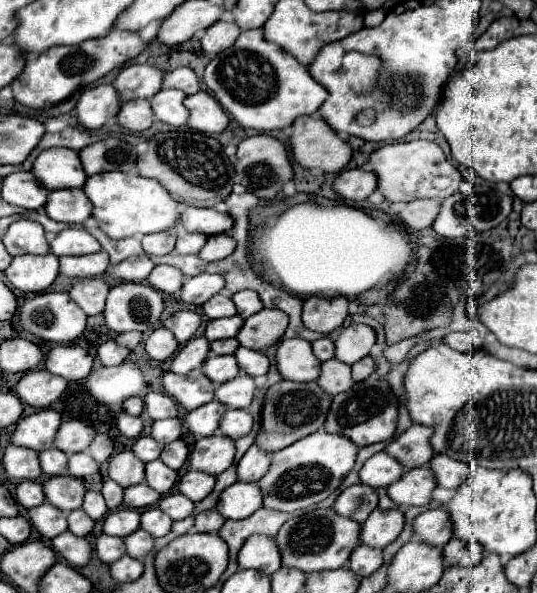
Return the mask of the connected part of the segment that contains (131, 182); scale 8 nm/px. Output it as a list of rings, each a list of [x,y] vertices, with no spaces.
[[[109,171],[89,177],[83,191],[93,203],[93,217],[97,219],[101,231],[111,235],[113,239],[161,233],[177,227],[181,221],[181,205],[165,191],[165,187],[157,179]]]

